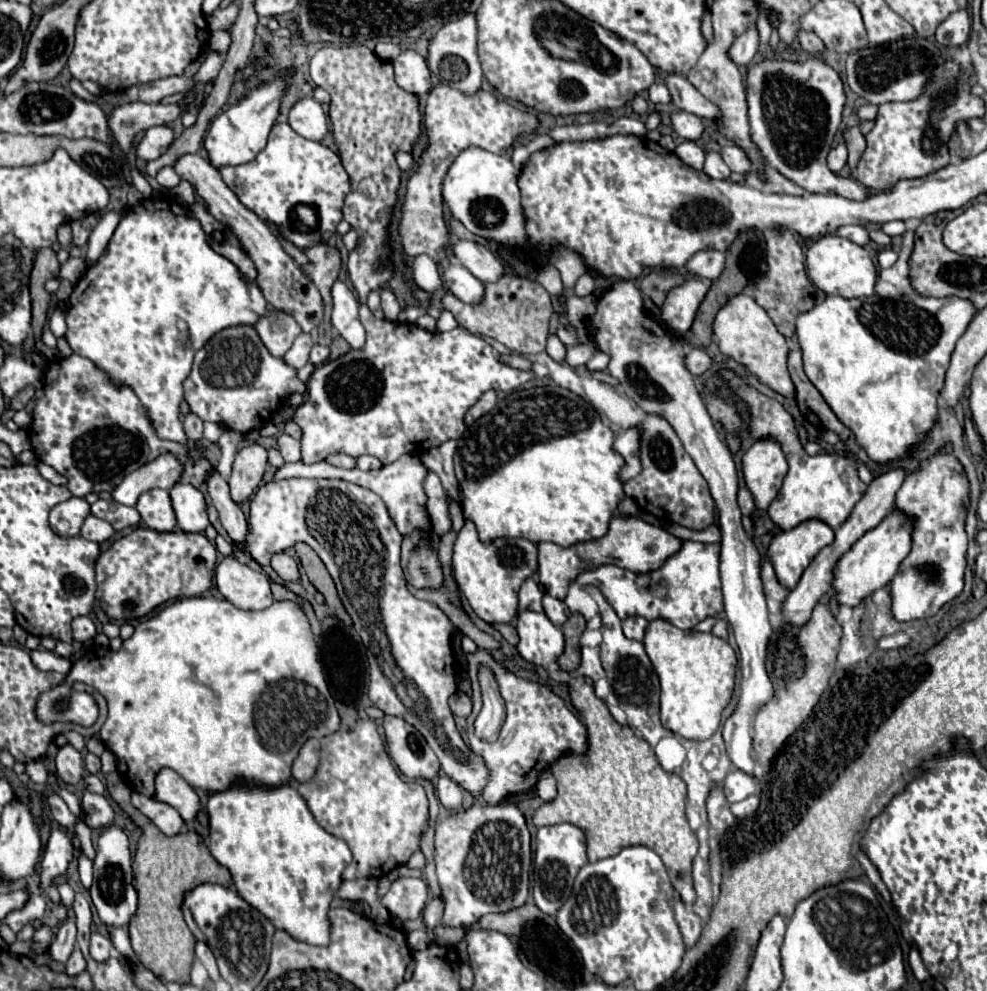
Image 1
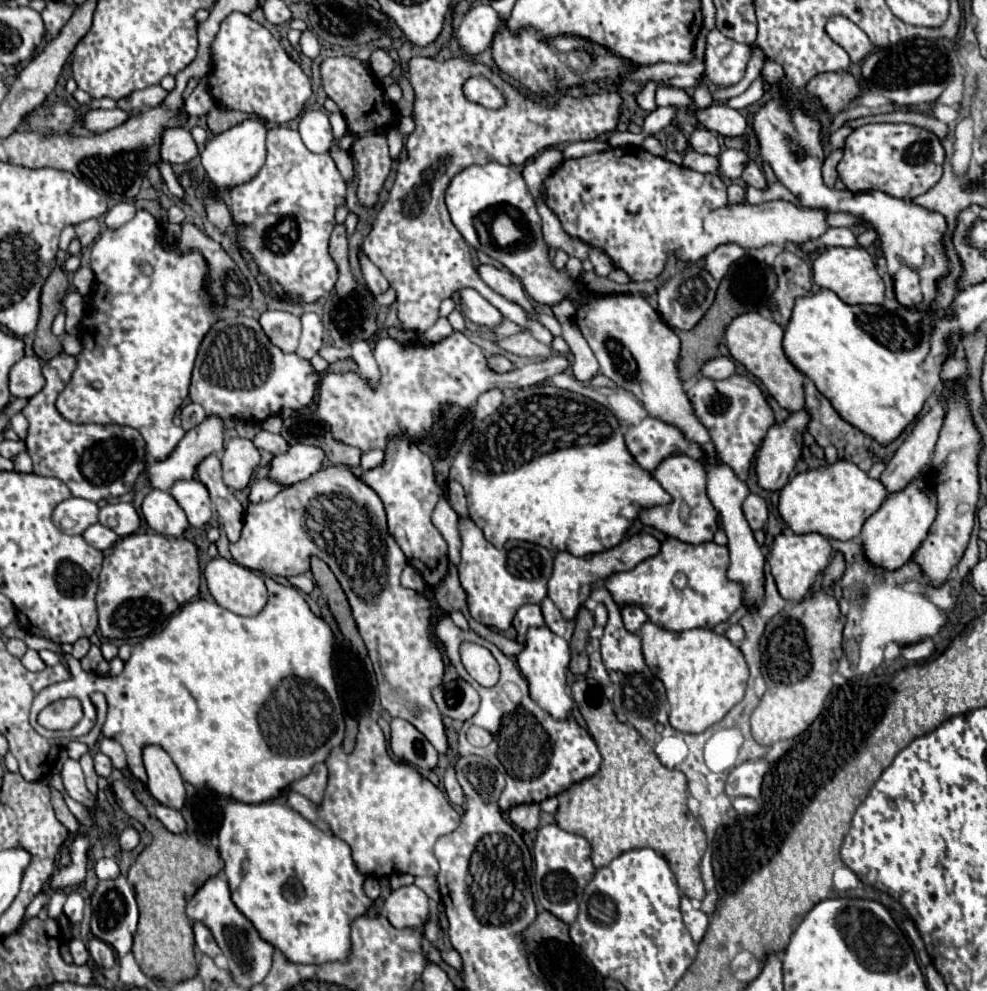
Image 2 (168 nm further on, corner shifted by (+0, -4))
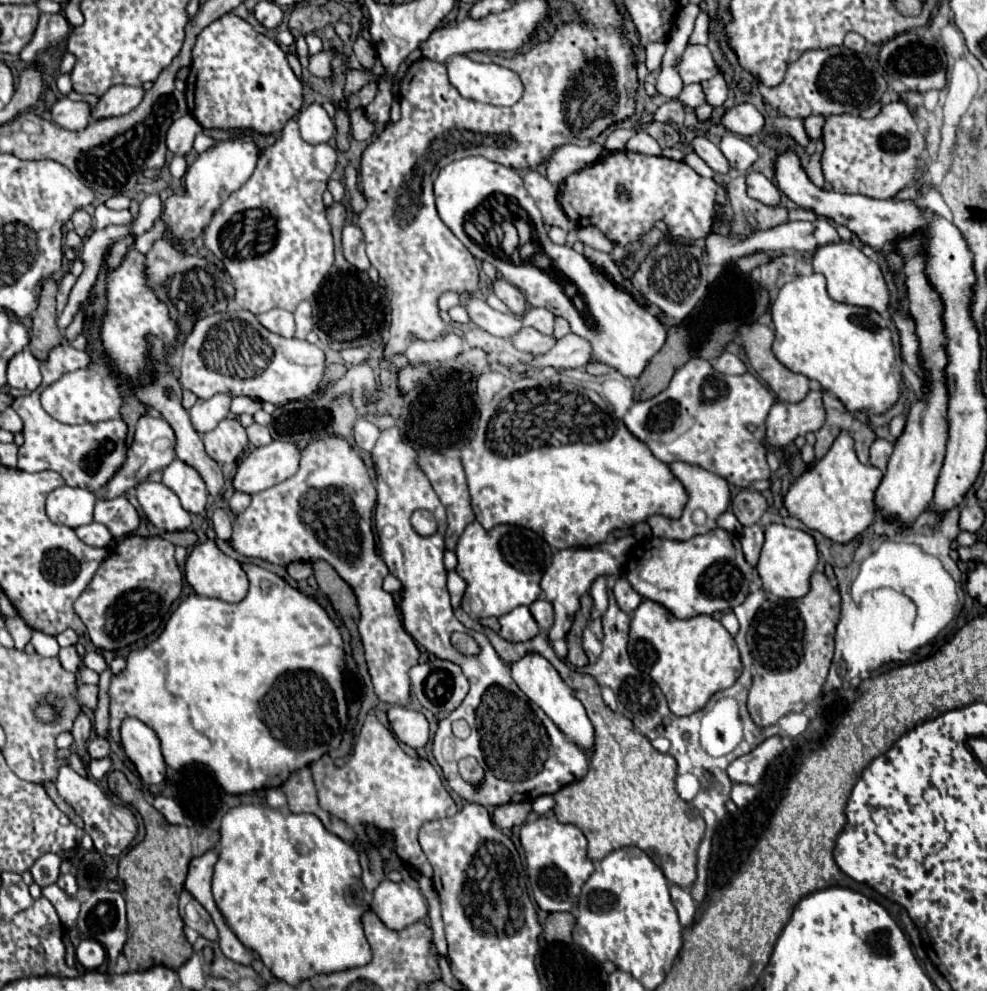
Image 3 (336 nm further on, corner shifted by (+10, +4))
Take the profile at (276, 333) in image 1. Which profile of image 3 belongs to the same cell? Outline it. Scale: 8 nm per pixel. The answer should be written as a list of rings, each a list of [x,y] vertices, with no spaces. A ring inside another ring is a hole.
[[[269,310],[257,316],[257,320],[273,334],[279,334],[283,338],[293,338],[295,332],[295,322],[293,322],[293,314],[287,310]]]

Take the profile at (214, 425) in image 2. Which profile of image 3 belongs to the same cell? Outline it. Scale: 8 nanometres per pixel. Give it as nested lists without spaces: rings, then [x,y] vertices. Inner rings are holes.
[[[217,394],[209,400],[197,400],[195,406],[189,410],[193,428],[199,434],[213,430],[223,418],[229,416],[229,404],[231,404],[231,396],[225,394]]]

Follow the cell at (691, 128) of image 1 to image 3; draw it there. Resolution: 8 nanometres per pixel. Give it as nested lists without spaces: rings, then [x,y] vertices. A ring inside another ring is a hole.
[[[695,136],[695,138],[691,140],[691,148],[693,148],[693,150],[707,162],[707,166],[711,166],[715,172],[721,172],[721,174],[729,172],[729,164],[727,164],[725,156],[721,154],[721,150],[719,150],[709,138],[705,138],[705,136]]]

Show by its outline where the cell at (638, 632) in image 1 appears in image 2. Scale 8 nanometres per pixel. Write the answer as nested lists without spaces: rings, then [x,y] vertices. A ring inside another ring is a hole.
[[[623,606],[621,614],[623,614],[625,628],[629,632],[637,632],[647,622],[647,614],[639,606]]]

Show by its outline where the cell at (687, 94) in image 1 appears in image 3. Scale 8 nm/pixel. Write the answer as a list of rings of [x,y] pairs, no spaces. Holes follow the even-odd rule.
[[[737,104],[727,108],[719,122],[733,134],[741,134],[741,136],[749,136],[755,132],[761,132],[763,128],[763,116],[757,112],[755,106],[751,104]]]

